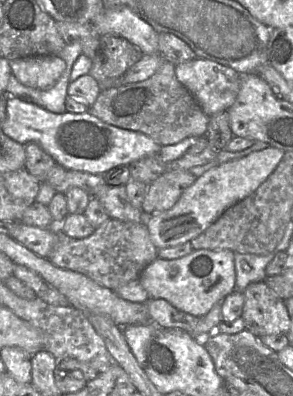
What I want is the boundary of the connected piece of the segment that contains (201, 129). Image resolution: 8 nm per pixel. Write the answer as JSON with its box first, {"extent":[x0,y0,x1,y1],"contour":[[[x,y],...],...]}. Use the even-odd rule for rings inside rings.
{"extent":[89,61,209,146],"contour":[[[163,61],[158,70],[144,81],[103,89],[89,108],[89,112],[105,123],[141,132],[160,146],[174,145],[187,137],[204,136],[209,123],[209,116],[204,113],[193,95],[178,81],[175,65],[169,61]]]}

